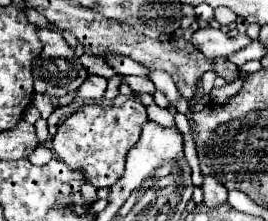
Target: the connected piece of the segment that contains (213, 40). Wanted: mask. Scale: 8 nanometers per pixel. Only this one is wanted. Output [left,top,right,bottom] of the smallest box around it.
[192,27,251,59]

